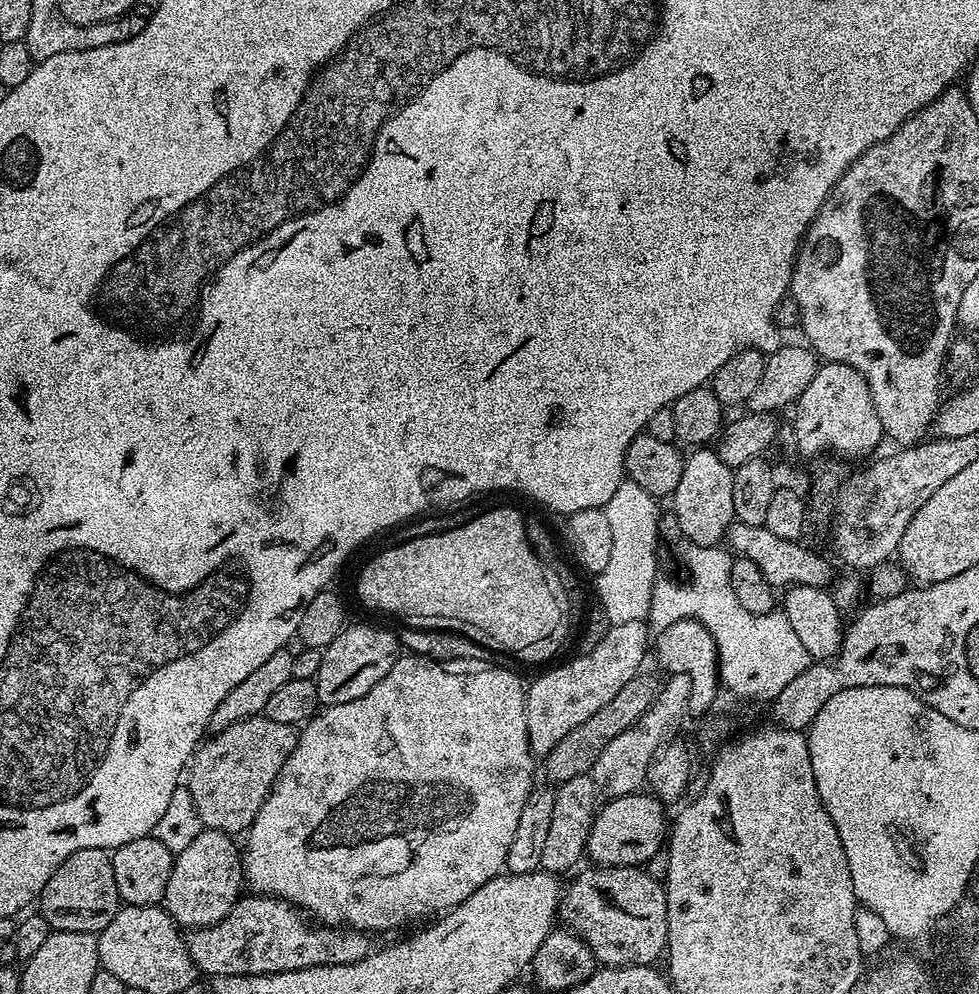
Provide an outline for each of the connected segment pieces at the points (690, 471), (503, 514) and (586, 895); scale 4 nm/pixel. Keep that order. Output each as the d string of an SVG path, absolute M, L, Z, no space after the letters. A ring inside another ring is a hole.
M700 446L687 453L682 478L671 497L671 511L676 517L676 528L683 539L703 548L719 545L734 522L733 469L722 462L716 451ZM692 452L692 453L691 453Z
M492 508L481 516L473 515L457 528L396 542L393 548L378 553L361 570L356 592L361 602L376 612L401 616L404 622L429 620L429 625L456 631L494 653L509 652L516 660L544 664L552 660L548 652L557 648L556 640L560 640L560 628L566 622L566 615L560 609L557 593L548 585L544 565L527 541L525 521L525 514L516 508Z
M591 866L585 872L577 871L572 881L566 884L560 898L559 919L564 920L563 927L581 936L590 946L597 965L609 968L634 966L635 964L655 965L656 959L665 955L668 947L668 893L657 877L652 876L643 867L605 868Z

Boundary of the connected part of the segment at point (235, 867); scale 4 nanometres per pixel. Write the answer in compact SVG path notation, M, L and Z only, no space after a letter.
M204 828L186 850L182 850L181 853L174 856L170 870L170 882L166 882L166 894L162 907L181 929L191 930L214 926L218 922L222 922L222 918L226 918L226 914L230 914L230 910L236 905L237 900L241 899L240 888L245 887L244 862L241 849L232 840L235 839L227 832Z

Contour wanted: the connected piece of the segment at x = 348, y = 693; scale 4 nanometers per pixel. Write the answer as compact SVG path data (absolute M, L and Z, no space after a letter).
M356 624L345 627L344 631L330 642L330 646L323 649L322 666L318 666L316 675L316 689L321 705L354 702L354 698L362 698L386 674L390 674L390 666L401 655L402 647L397 640L397 633L388 628L375 628L372 624Z

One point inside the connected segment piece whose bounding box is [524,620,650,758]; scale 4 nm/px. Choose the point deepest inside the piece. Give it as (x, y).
(564, 697)

